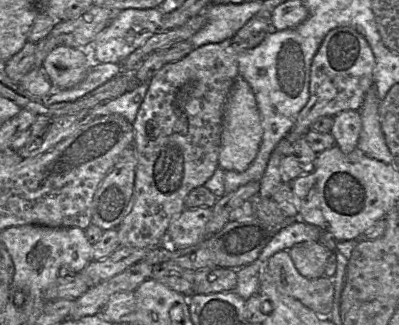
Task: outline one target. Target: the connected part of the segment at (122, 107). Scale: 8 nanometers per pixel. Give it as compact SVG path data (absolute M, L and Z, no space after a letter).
M148 82L131 87L121 95L88 109L87 121L104 115L120 114L132 123L148 90Z

